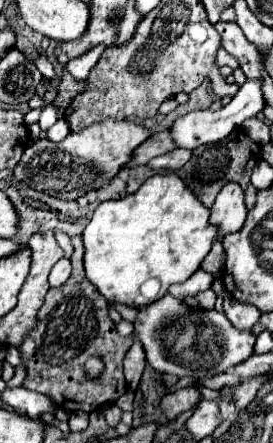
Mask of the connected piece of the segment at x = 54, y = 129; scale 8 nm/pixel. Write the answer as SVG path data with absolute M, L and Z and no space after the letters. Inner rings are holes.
M59 118L59 120L57 120L57 124L49 128L49 136L47 136L47 138L49 138L49 140L63 140L69 132L71 132L71 130L67 128L65 118Z

